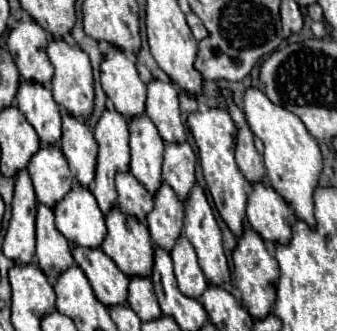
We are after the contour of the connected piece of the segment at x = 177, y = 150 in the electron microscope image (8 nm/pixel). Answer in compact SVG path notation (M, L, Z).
M166 142L162 174L164 174L166 184L172 186L178 200L184 204L190 198L192 186L196 184L194 168L196 168L196 156L188 142L182 142L182 144Z

